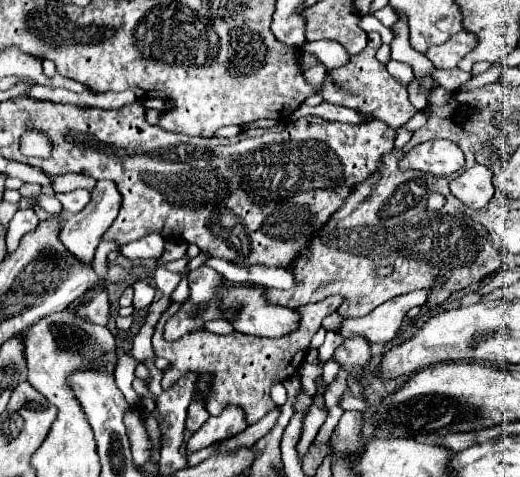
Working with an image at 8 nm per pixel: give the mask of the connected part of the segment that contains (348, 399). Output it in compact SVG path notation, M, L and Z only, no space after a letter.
M349 390L342 395L340 406L344 411L357 409L357 411L361 413L364 413L368 408L367 403L364 400L354 397Z

